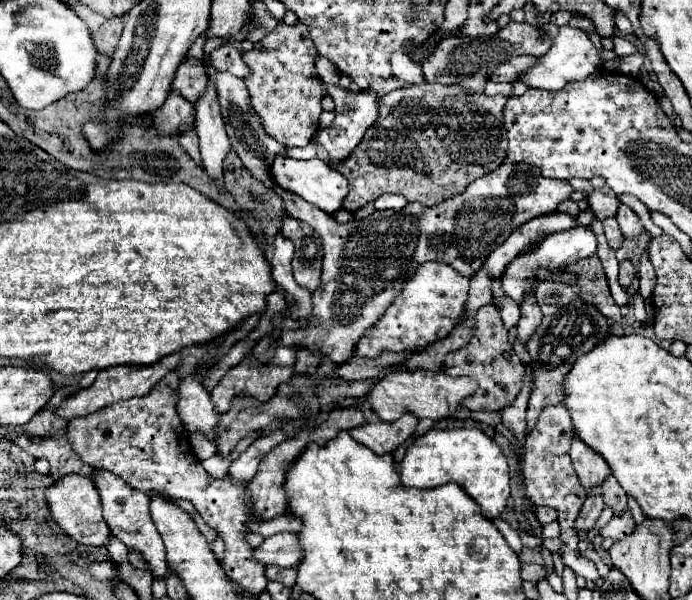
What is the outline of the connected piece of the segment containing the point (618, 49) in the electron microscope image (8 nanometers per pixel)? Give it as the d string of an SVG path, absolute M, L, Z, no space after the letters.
M615 36L615 37L611 38L611 40L614 44L613 51L619 57L625 57L625 56L628 56L635 52L638 52L638 48L635 45L633 45L629 41L627 41L619 36Z

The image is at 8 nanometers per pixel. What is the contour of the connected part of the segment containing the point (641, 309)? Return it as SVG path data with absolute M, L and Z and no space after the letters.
M636 292L633 295L633 297L634 297L633 309L634 309L635 318L636 318L636 320L638 320L642 323L646 323L647 313L646 313L646 309L645 309L644 299L640 294L638 294L638 292Z

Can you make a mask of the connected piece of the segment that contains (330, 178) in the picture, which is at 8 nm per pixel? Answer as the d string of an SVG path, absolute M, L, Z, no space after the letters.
M279 156L279 158L275 158L271 168L273 168L271 170L273 178L275 178L275 182L279 186L299 194L303 200L315 204L323 212L335 214L335 212L339 212L343 208L343 200L349 194L349 182L347 182L347 178L341 172L333 170L327 162L323 162L319 158L313 158L313 160L293 160L293 158Z

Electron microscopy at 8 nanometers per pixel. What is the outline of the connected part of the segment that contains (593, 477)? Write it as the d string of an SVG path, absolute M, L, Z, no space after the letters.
M575 434L571 442L571 460L579 480L587 490L591 490L593 486L599 486L611 474L605 458L595 450L591 450L587 444L583 444Z

